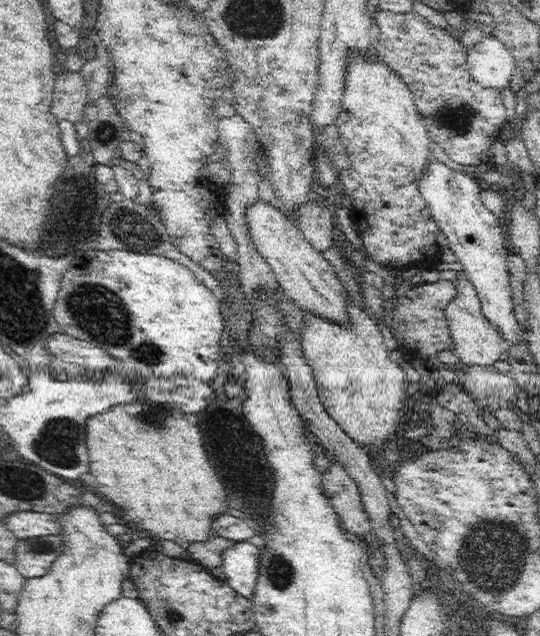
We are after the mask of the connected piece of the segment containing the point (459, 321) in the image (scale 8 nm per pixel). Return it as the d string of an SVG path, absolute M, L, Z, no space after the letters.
M460 273L457 274L456 281L459 296L445 309L445 320L447 321L450 341L453 344L450 351L459 358L458 365L463 365L461 370L473 367L473 365L491 367L499 361L507 363L510 345L503 342L495 328L483 318L481 303L472 283Z

